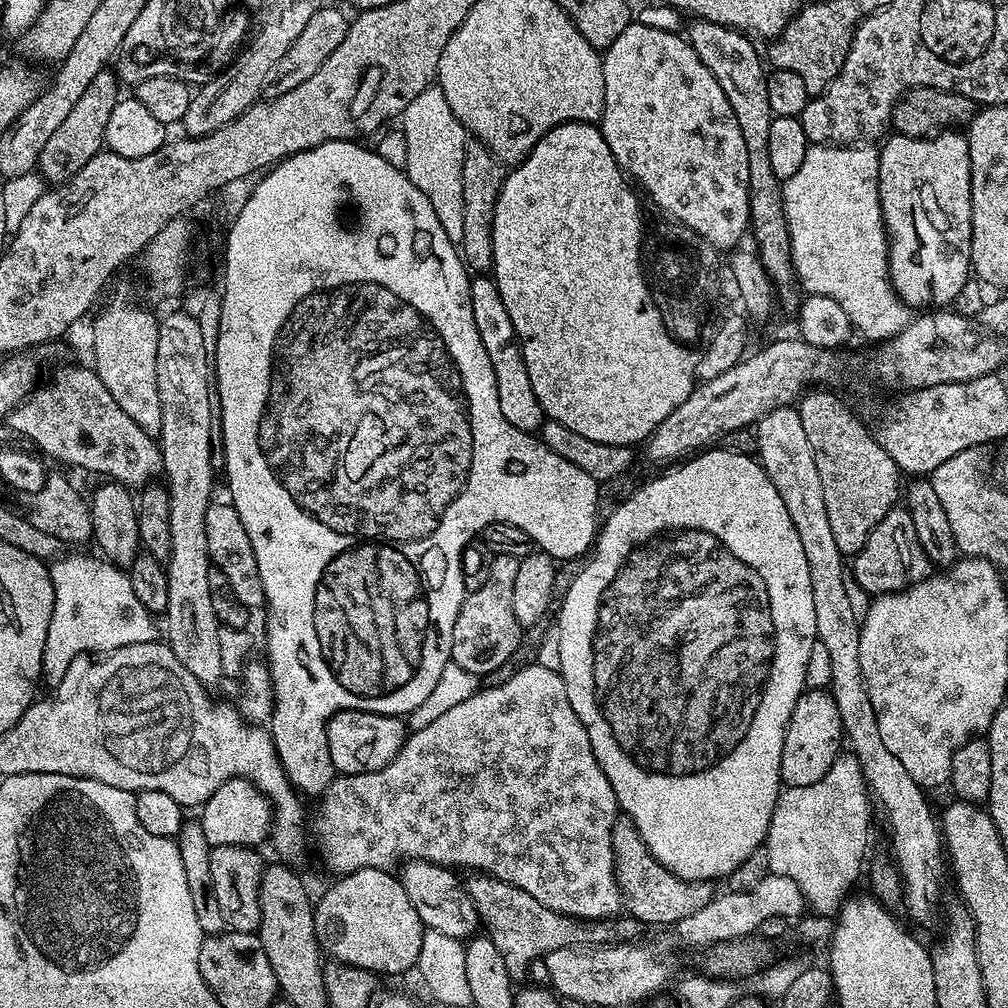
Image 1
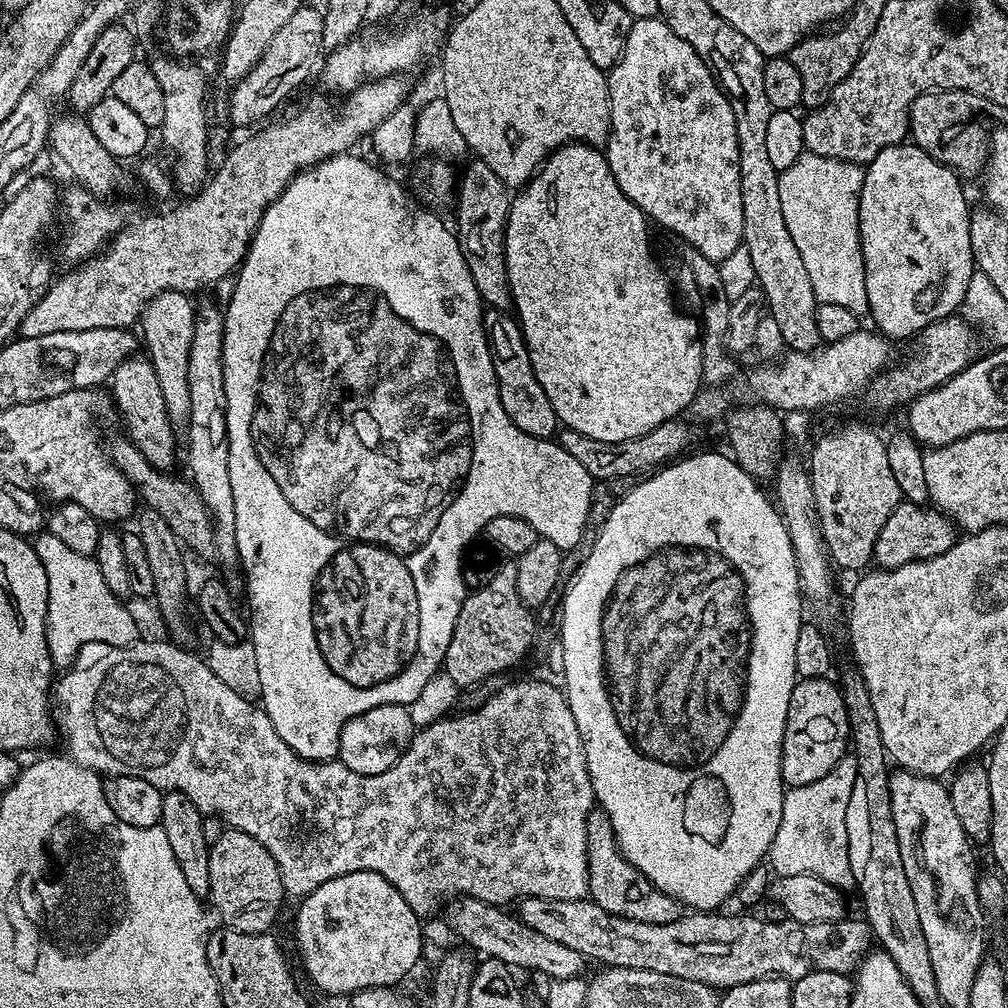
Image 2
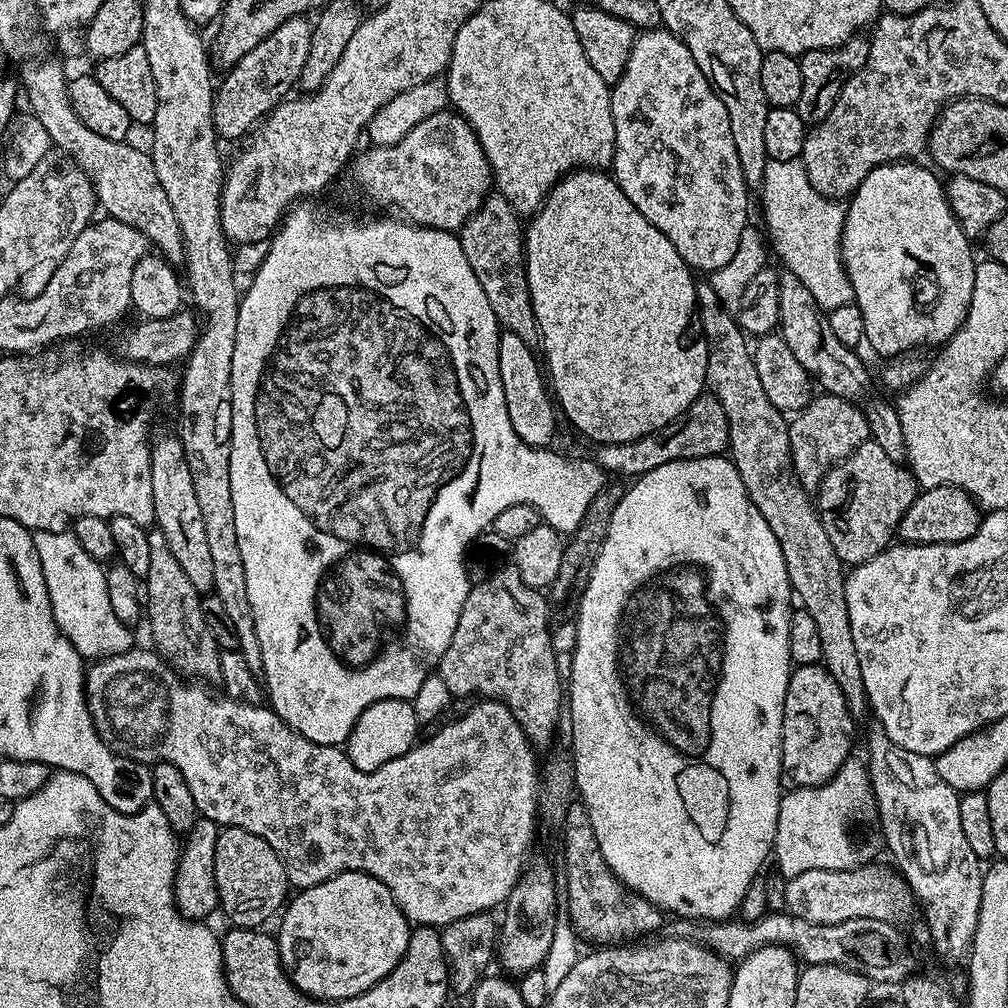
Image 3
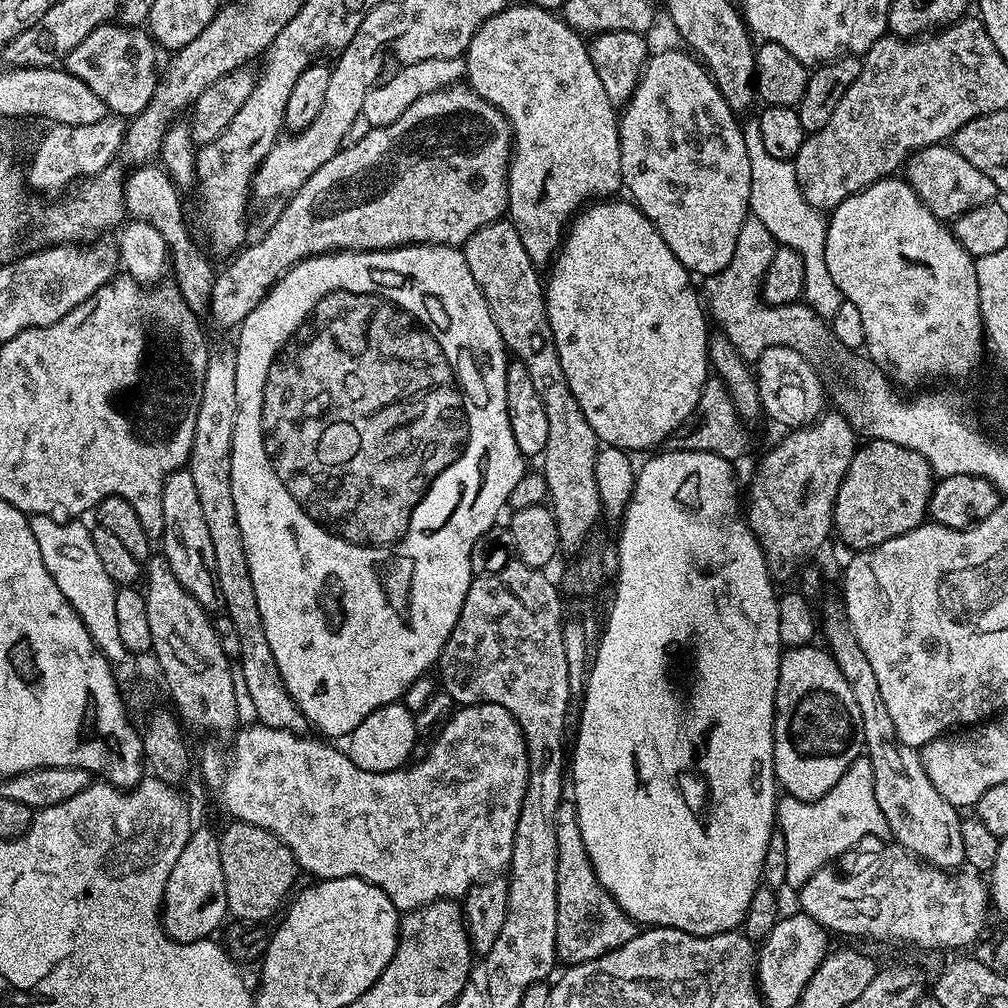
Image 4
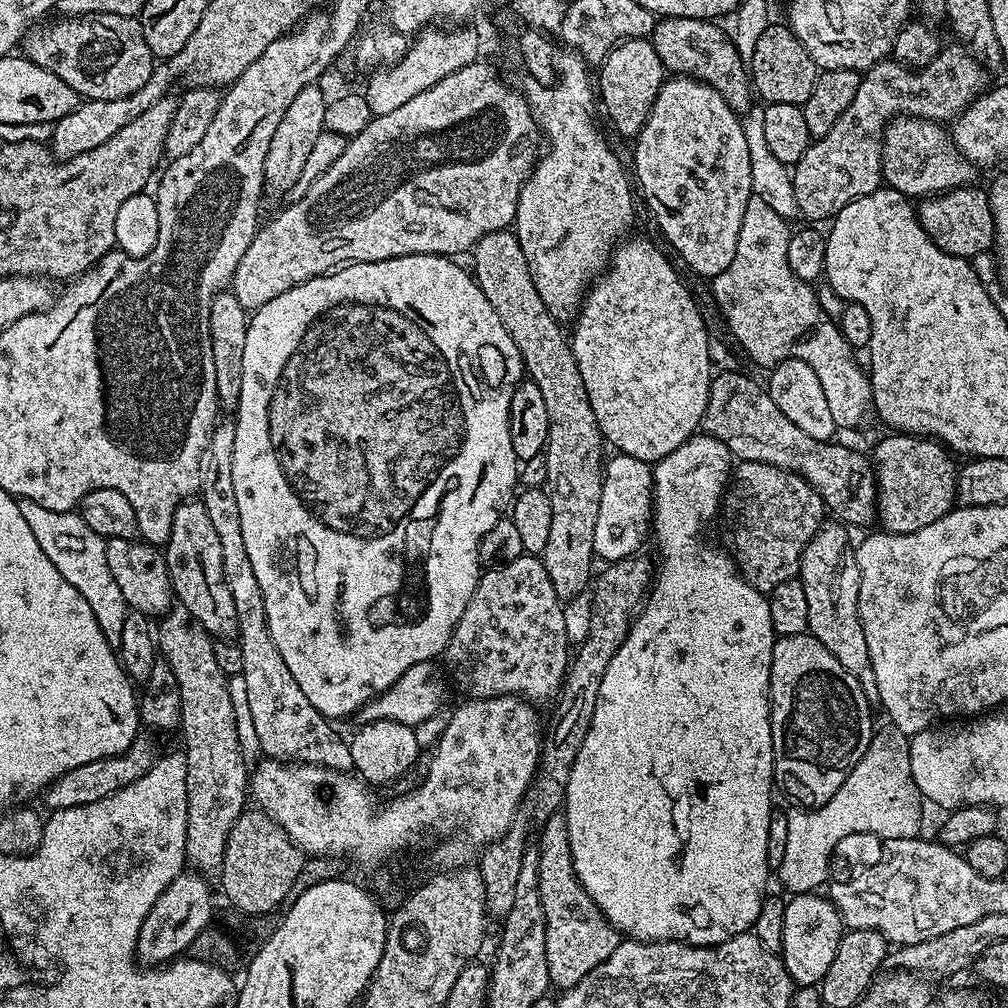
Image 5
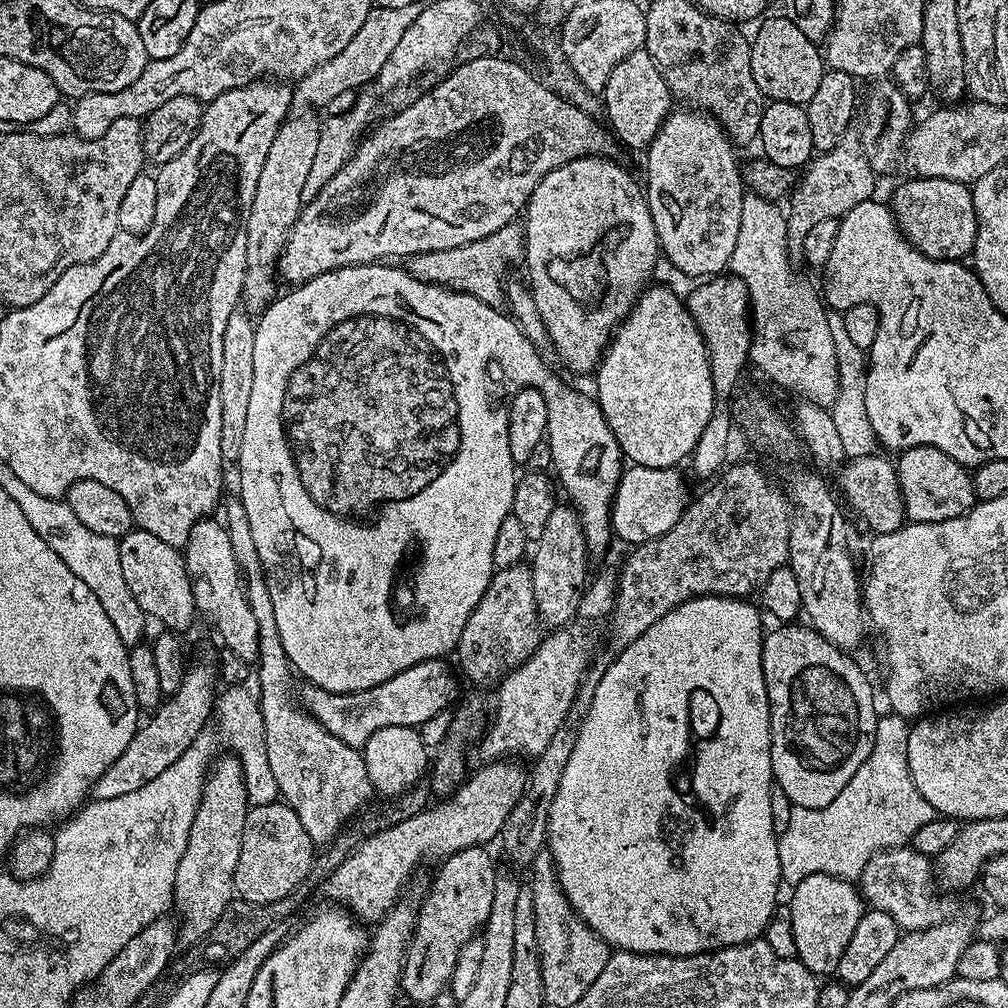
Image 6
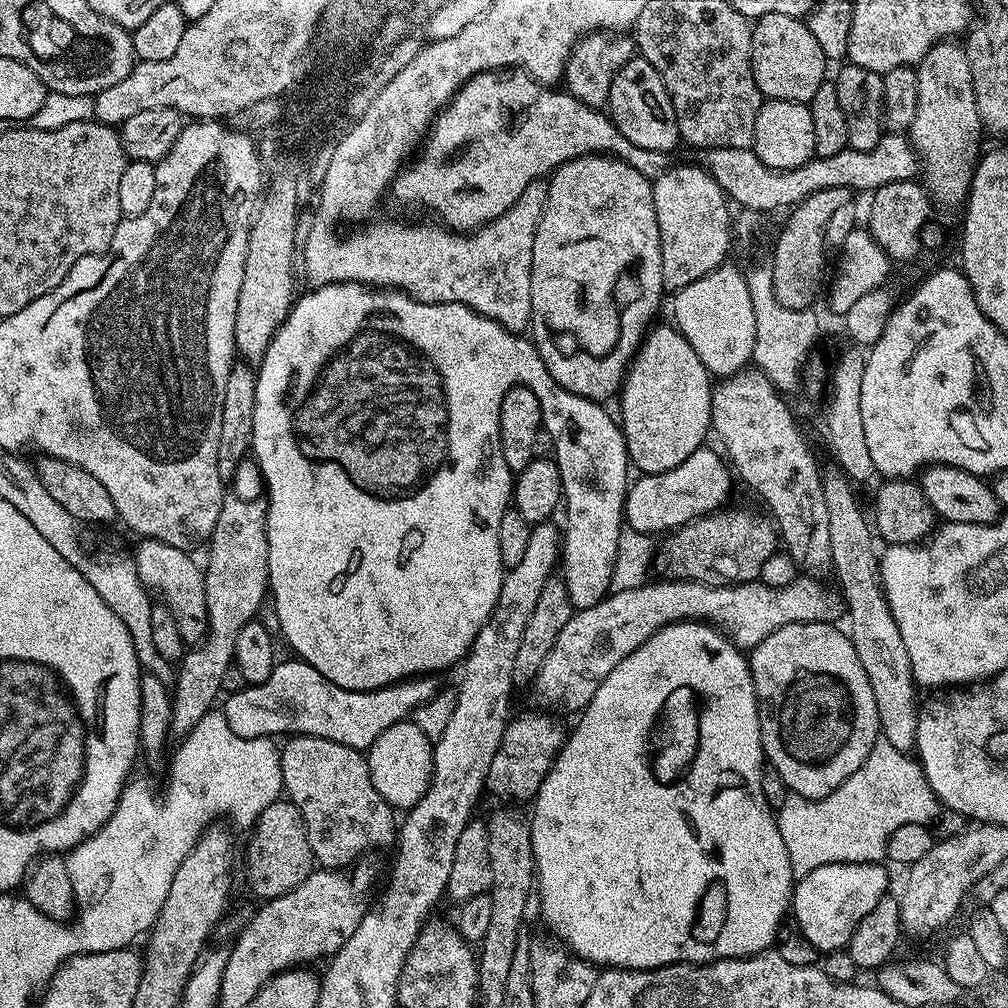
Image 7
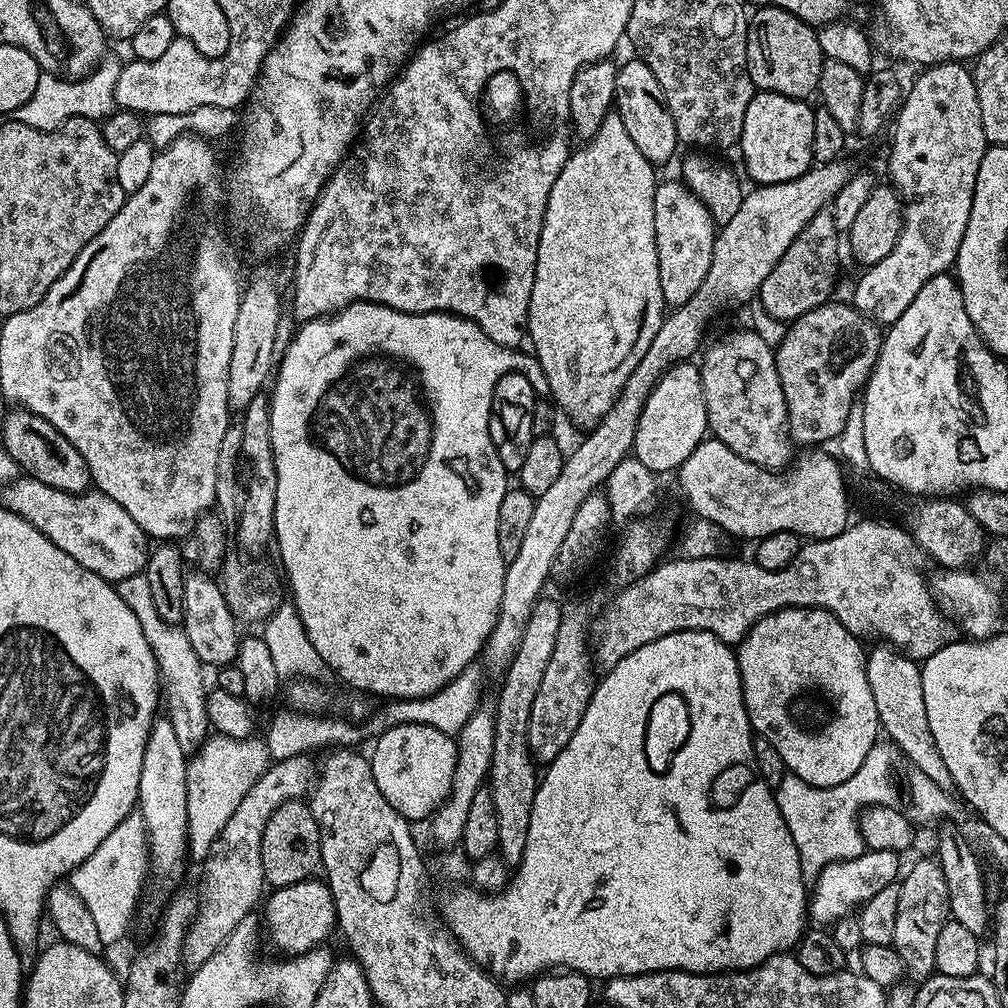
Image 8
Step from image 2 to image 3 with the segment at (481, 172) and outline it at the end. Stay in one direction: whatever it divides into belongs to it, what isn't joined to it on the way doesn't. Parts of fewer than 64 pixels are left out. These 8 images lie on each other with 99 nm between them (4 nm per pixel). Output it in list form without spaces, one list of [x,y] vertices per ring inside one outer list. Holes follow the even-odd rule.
[[[490,194],[481,202],[480,209],[459,228],[458,235],[462,254],[466,254],[466,262],[470,262],[470,270],[474,270],[482,290],[486,290],[486,298],[490,301],[490,310],[494,310],[496,323],[503,331],[518,334],[522,342],[535,345],[538,333],[528,283],[524,277],[521,217],[513,212],[504,196]]]

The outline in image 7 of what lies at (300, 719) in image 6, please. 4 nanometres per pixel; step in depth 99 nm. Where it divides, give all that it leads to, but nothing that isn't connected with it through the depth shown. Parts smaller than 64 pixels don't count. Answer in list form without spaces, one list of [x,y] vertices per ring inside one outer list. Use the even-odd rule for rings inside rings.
[[[298,736],[283,741],[280,748],[280,765],[284,779],[284,792],[292,805],[299,810],[310,838],[310,846],[315,863],[324,870],[344,870],[355,865],[363,852],[372,852],[375,848],[384,848],[398,836],[397,813],[374,790],[365,753],[358,748],[342,746],[317,736]]]

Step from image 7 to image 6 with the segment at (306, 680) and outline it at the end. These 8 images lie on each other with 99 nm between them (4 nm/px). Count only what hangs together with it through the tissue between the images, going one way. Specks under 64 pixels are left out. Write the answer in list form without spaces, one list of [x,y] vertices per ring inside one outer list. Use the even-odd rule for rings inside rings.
[[[447,659],[427,660],[416,668],[402,670],[402,674],[394,674],[394,678],[378,686],[370,686],[370,690],[334,694],[330,690],[305,687],[302,704],[317,722],[334,734],[334,738],[342,738],[346,746],[363,749],[364,744],[370,742],[370,737],[378,734],[378,730],[386,730],[386,726],[419,729],[436,714],[451,709],[452,699],[456,696],[455,675],[457,673]]]

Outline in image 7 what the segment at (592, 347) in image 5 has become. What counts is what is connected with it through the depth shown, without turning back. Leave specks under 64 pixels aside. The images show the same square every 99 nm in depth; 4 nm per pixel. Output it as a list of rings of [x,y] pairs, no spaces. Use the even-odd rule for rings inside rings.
[[[668,322],[658,324],[649,327],[641,340],[618,393],[618,423],[624,433],[631,467],[640,474],[674,470],[680,463],[685,462],[690,454],[702,447],[707,441],[704,439],[710,436],[712,426],[713,377],[709,375],[699,355],[694,352],[694,347],[690,346],[690,342],[677,327]]]

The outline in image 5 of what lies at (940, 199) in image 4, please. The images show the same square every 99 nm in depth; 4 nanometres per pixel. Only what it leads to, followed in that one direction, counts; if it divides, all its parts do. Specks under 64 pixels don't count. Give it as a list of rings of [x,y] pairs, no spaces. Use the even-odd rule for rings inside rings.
[[[898,116],[892,119],[884,132],[882,146],[882,180],[887,187],[898,190],[909,198],[927,198],[949,192],[951,188],[962,188],[973,183],[977,169],[956,149],[955,139],[949,129],[930,120],[919,120],[917,116]]]

